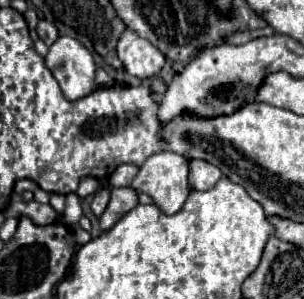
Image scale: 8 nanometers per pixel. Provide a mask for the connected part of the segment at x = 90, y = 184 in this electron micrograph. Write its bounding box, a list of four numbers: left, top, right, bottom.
[76,177,98,197]

